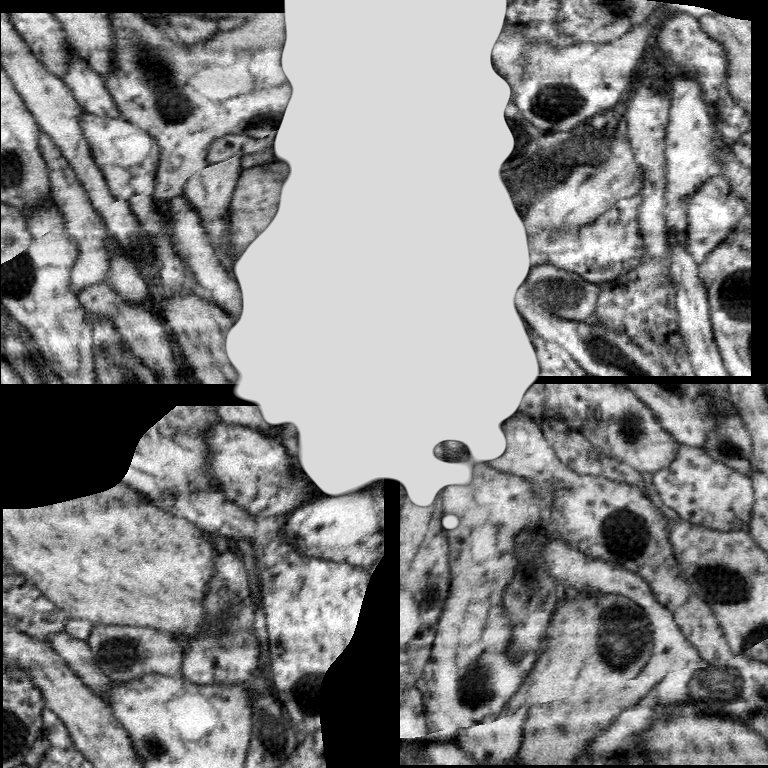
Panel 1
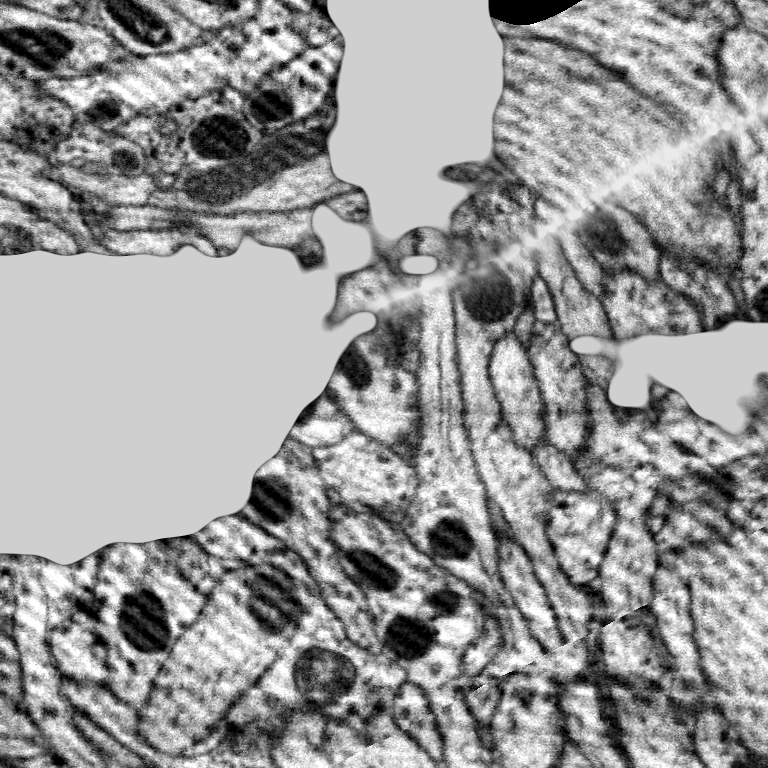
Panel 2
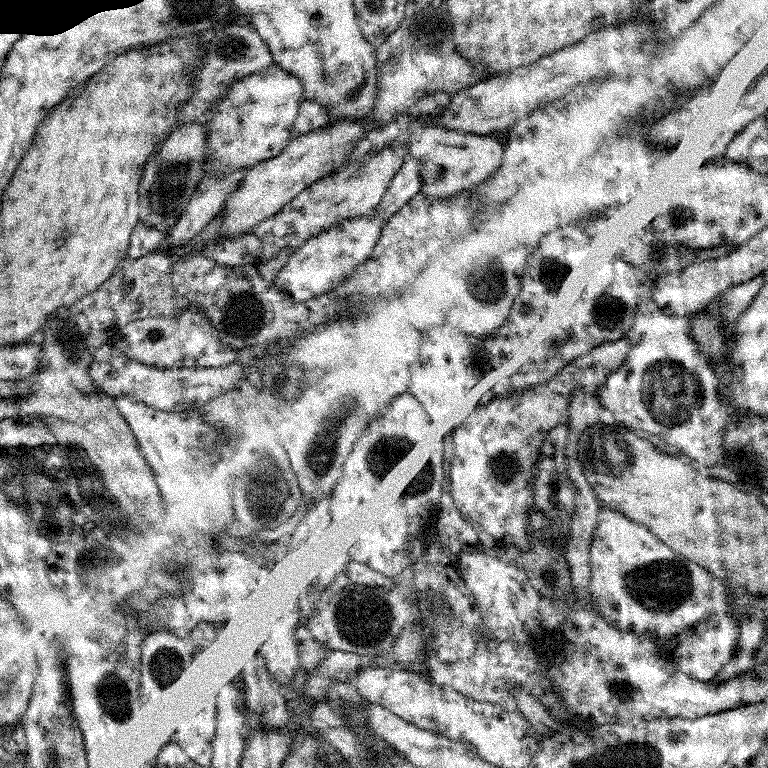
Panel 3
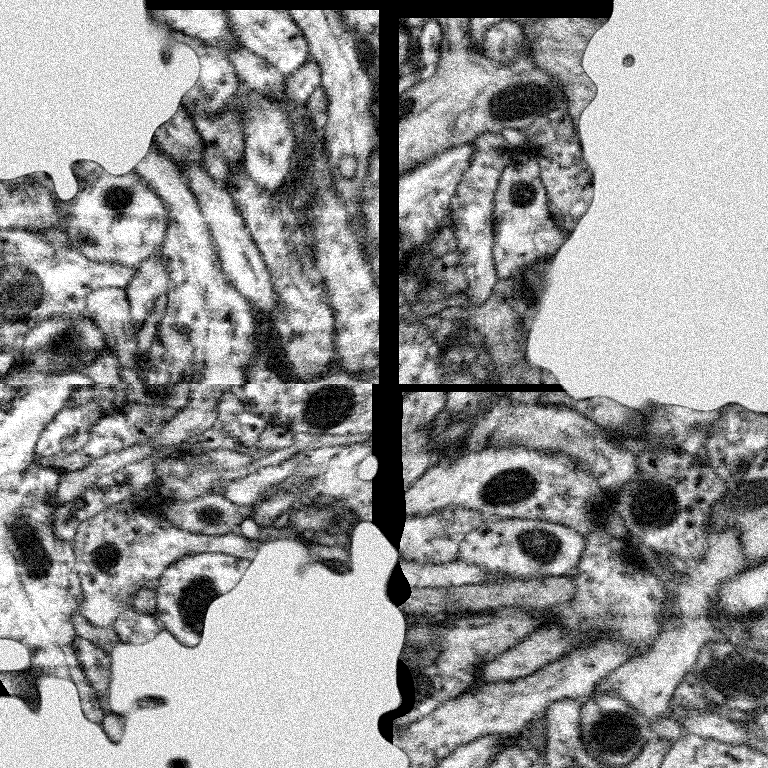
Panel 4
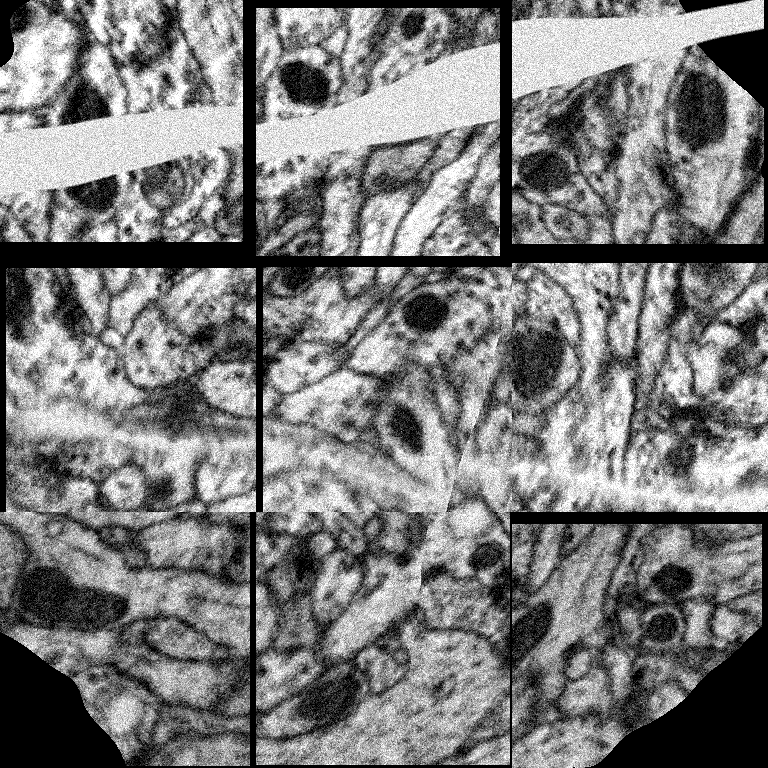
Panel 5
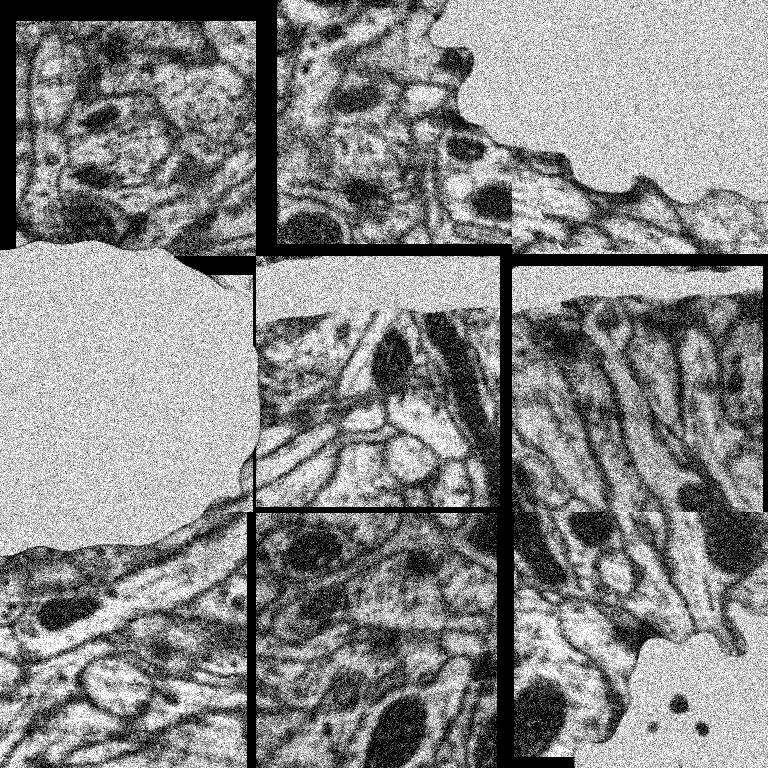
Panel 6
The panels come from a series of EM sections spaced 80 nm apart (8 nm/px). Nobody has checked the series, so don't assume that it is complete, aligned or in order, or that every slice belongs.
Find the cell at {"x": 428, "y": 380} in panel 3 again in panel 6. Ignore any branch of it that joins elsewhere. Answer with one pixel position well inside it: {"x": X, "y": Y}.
{"x": 412, "y": 460}

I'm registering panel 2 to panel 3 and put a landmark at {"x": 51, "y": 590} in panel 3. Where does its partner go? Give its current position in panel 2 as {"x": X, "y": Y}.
{"x": 213, "y": 90}

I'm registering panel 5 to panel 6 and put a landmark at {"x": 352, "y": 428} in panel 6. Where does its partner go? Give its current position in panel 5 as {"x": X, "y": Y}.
{"x": 368, "y": 343}

